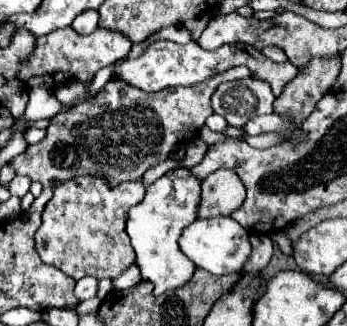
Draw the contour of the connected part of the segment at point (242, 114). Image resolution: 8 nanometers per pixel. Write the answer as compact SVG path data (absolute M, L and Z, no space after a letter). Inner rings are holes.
M248 77L240 81L222 83L212 95L212 107L214 113L222 115L228 121L228 125L240 129L248 119L272 113L274 99L276 97L270 85Z

